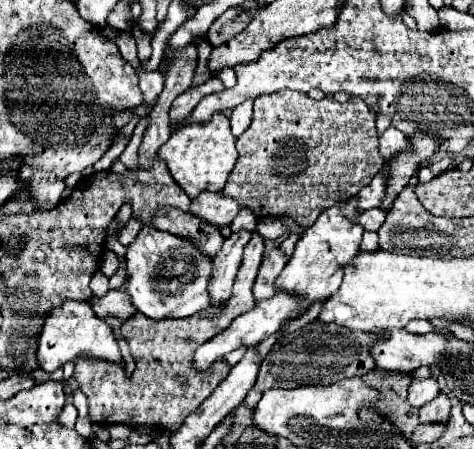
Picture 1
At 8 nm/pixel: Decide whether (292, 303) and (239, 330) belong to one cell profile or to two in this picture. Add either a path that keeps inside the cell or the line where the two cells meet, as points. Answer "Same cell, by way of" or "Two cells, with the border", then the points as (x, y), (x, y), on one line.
Same cell, by way of (265, 322)

